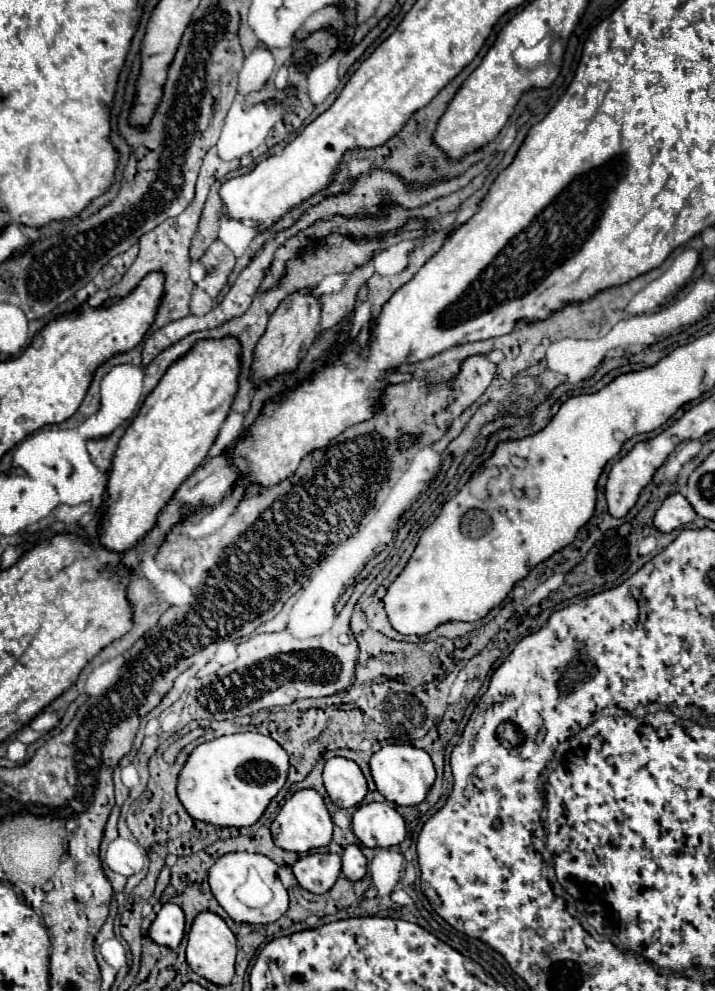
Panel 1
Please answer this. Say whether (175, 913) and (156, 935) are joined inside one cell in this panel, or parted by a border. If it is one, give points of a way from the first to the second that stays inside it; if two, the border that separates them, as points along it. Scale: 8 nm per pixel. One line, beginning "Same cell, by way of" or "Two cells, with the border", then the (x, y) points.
Same cell, by way of (164, 923)

